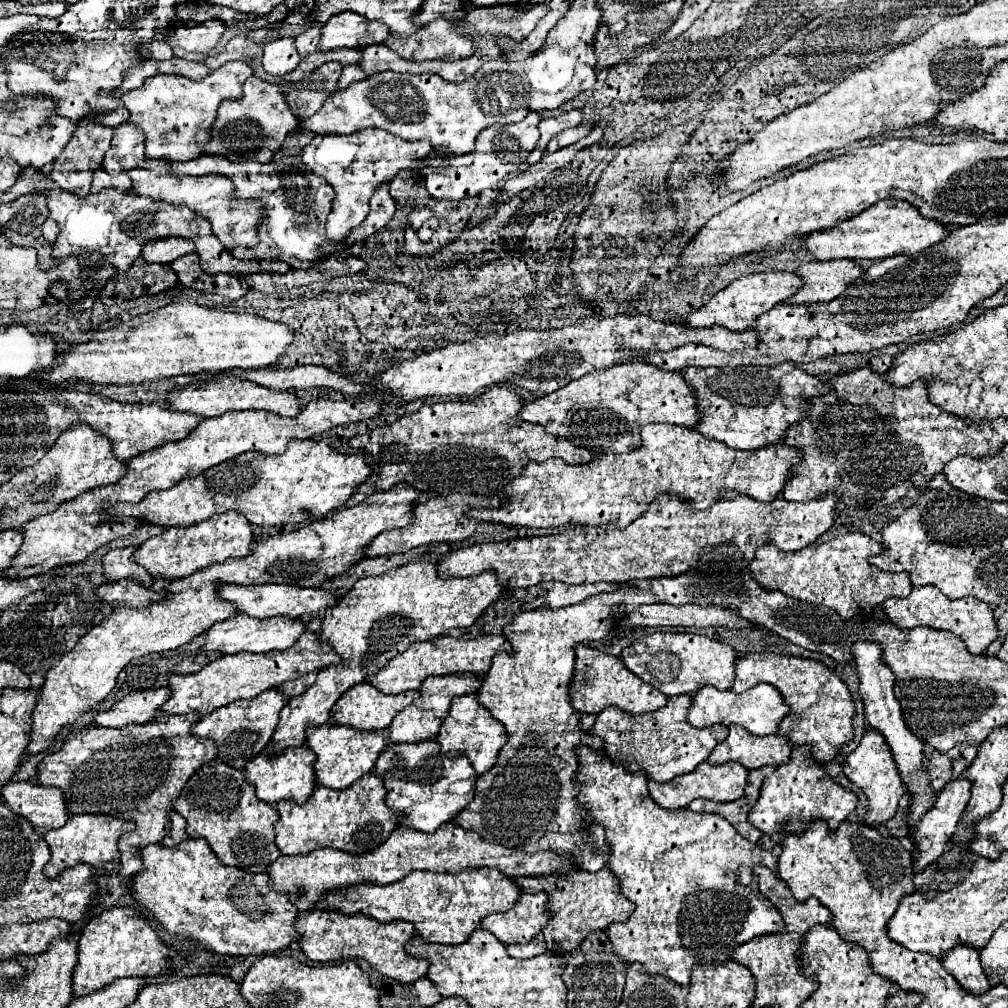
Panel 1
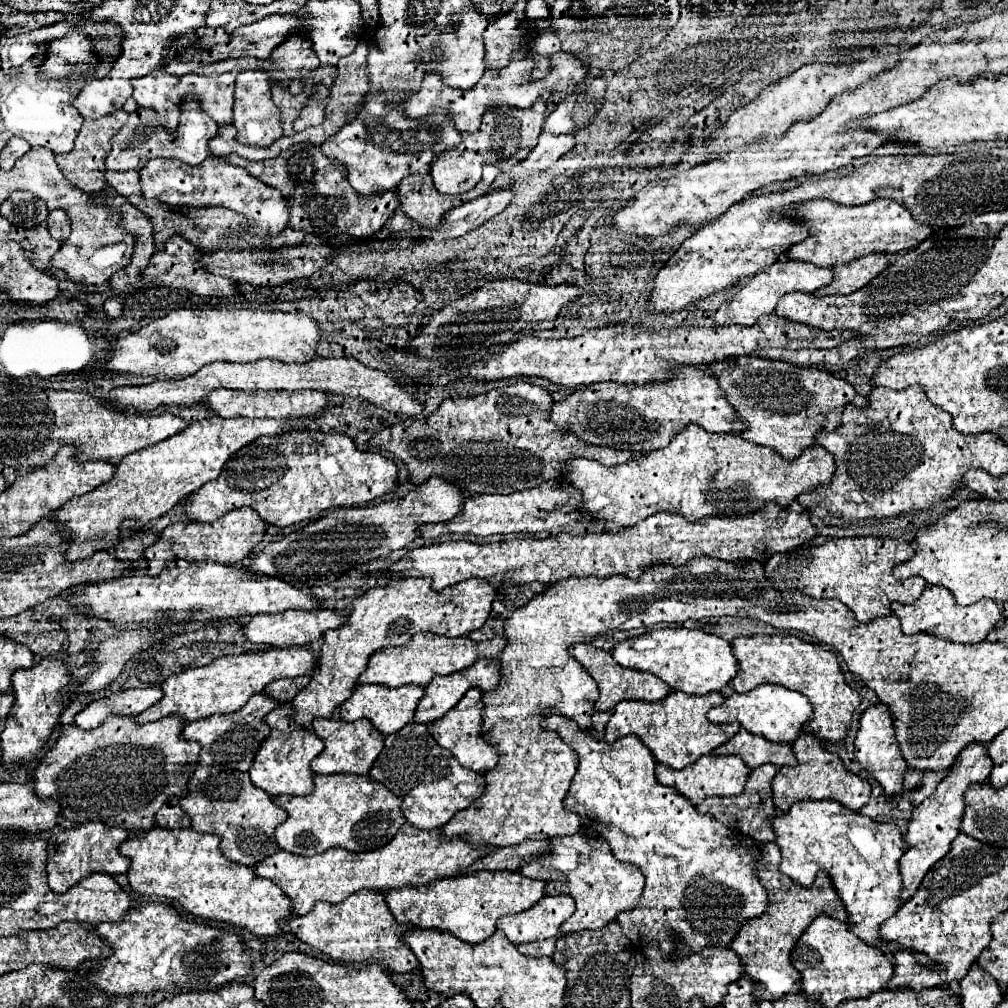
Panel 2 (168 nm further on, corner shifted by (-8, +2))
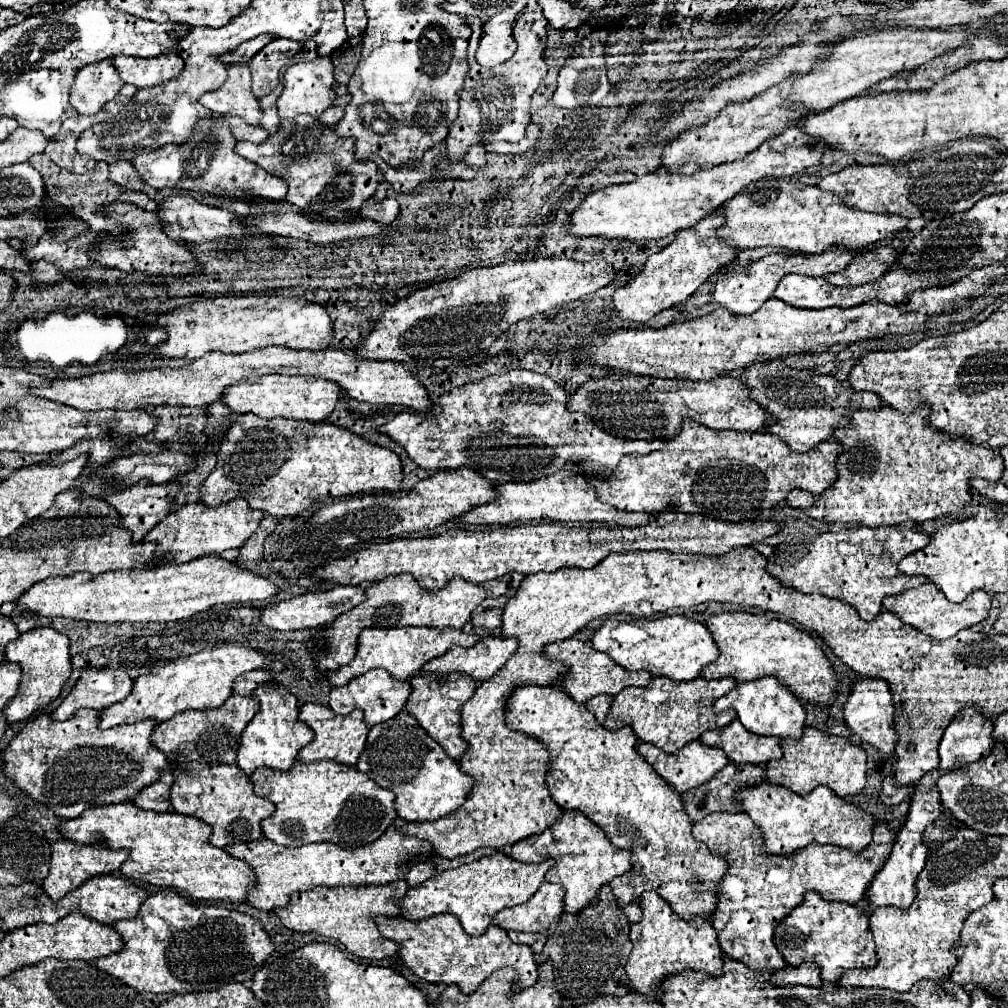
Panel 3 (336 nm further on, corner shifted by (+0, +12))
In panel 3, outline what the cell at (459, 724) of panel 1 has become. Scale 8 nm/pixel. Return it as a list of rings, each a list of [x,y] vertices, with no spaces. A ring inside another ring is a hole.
[[[416,674],[410,678],[410,684],[412,684],[412,694],[406,702],[406,710],[418,720],[418,724],[446,750],[446,754],[454,760],[458,760],[468,744],[464,742],[464,738],[460,736],[460,712],[462,712],[462,706],[466,704],[466,700],[474,694],[476,690],[476,682],[466,676],[466,674],[460,674],[458,680],[436,680],[432,678],[432,674]]]

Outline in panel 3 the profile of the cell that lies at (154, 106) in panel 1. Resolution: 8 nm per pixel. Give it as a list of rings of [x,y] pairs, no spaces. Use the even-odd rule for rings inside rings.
[[[162,52],[154,58],[118,54],[114,56],[114,66],[126,84],[134,84],[136,88],[150,88],[168,82],[172,76],[178,76],[182,70],[182,60],[176,52]]]

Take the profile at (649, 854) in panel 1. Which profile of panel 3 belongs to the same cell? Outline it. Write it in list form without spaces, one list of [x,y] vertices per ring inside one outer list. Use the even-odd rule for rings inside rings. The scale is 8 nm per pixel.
[[[558,686],[514,688],[514,692],[506,700],[506,722],[508,728],[520,730],[540,740],[550,752],[546,784],[552,800],[564,810],[580,810],[604,830],[614,846],[632,852],[630,872],[612,880],[612,892],[616,892],[616,900],[630,922],[640,920],[638,898],[646,890],[658,892],[666,902],[670,902],[672,910],[686,920],[690,920],[692,916],[710,920],[712,910],[716,908],[716,886],[724,872],[728,872],[728,864],[724,858],[712,856],[706,844],[692,838],[692,822],[682,808],[680,794],[666,780],[662,780],[654,772],[654,768],[636,752],[634,746],[638,738],[628,726],[620,730],[606,730],[584,704],[574,702],[566,692],[558,690]]]

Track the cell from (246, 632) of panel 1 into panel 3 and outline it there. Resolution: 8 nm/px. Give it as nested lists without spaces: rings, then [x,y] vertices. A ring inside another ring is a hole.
[[[336,586],[332,590],[320,590],[320,592],[306,592],[302,596],[294,596],[290,600],[268,604],[262,610],[262,624],[272,630],[298,630],[298,628],[318,628],[324,624],[332,624],[342,612],[348,612],[350,608],[358,606],[366,600],[366,590],[360,586]]]

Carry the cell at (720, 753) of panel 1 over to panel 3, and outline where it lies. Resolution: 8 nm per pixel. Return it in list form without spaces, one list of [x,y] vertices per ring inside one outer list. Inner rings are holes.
[[[740,720],[716,730],[708,730],[700,736],[700,742],[706,746],[714,746],[726,752],[732,762],[744,764],[766,764],[774,758],[782,756],[780,740],[774,736],[756,736],[748,732]]]

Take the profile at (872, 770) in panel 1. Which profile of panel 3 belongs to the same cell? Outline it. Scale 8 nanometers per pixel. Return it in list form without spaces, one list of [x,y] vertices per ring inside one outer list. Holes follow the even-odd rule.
[[[860,678],[852,684],[850,696],[844,704],[844,720],[852,732],[856,732],[864,742],[878,748],[882,754],[892,756],[894,754],[894,706],[892,706],[892,694],[888,688],[888,682],[882,678]]]

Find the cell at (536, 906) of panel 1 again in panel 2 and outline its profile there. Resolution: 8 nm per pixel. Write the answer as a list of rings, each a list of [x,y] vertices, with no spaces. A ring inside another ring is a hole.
[[[542,896],[528,912],[498,918],[498,930],[506,934],[514,944],[536,942],[558,936],[560,924],[574,912],[570,896]]]

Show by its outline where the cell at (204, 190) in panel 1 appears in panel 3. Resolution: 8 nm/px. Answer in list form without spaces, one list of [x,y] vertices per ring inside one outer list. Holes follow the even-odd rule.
[[[216,116],[200,120],[184,144],[166,144],[162,148],[138,154],[133,165],[141,178],[152,188],[184,188],[212,196],[232,196],[240,200],[268,198],[280,202],[286,198],[286,182],[278,176],[268,174],[254,162],[244,160],[234,152],[236,138],[226,122],[220,122]]]

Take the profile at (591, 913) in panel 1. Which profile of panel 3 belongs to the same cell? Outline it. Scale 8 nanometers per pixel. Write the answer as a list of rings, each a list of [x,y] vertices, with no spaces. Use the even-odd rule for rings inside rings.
[[[562,810],[562,818],[552,828],[546,828],[542,834],[534,834],[530,838],[512,844],[510,856],[518,862],[530,862],[530,864],[554,858],[556,864],[546,874],[546,880],[564,886],[566,912],[578,912],[580,908],[584,908],[584,904],[588,904],[588,900],[592,900],[592,896],[596,896],[600,884],[606,884],[612,878],[628,872],[632,854],[628,850],[614,848],[606,838],[606,834],[580,810]]]

